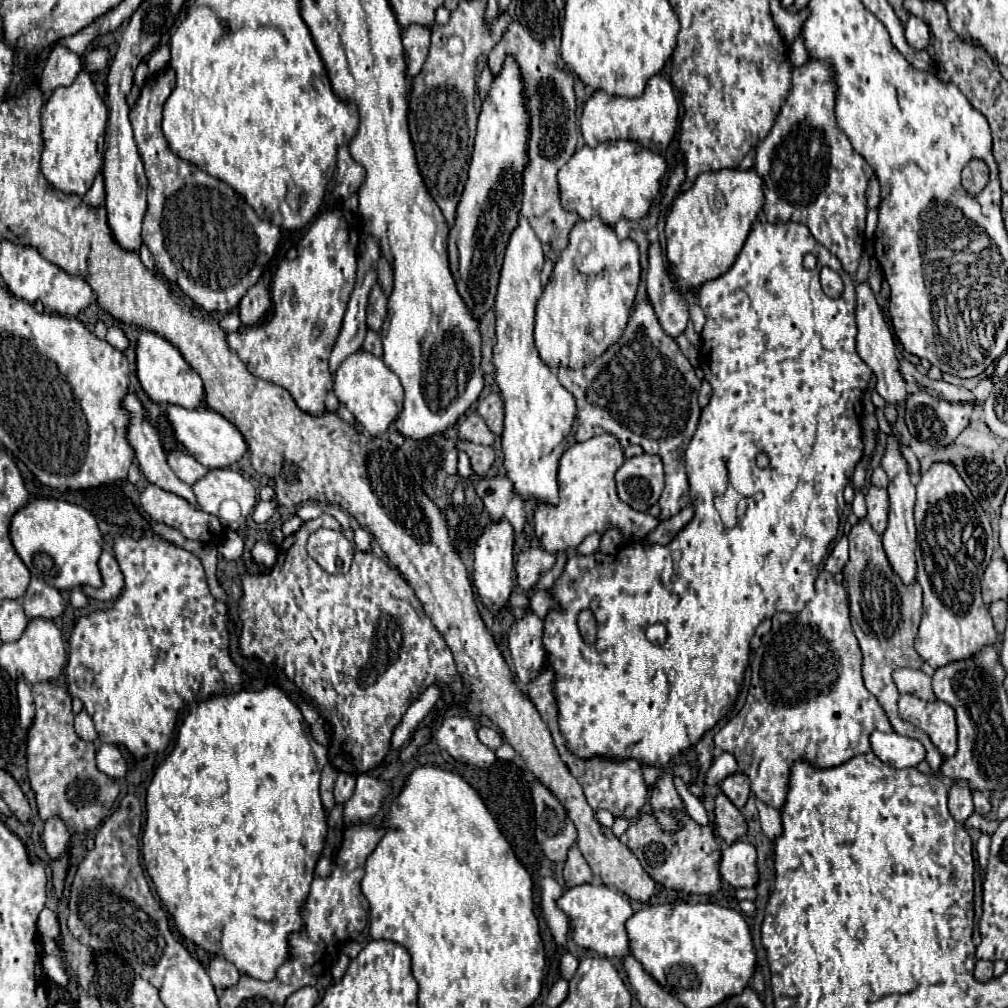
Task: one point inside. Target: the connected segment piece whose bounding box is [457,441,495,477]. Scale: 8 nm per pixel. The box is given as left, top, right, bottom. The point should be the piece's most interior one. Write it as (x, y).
(482, 457)

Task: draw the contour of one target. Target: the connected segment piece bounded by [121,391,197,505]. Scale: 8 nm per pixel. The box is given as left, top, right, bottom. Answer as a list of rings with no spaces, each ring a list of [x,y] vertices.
[[[127,391],[127,393],[125,393],[125,397],[121,399],[121,403],[123,403],[123,409],[129,413],[127,441],[129,441],[129,445],[131,445],[131,447],[133,447],[133,451],[135,451],[135,457],[137,457],[137,461],[139,461],[139,467],[141,467],[143,475],[145,475],[153,485],[159,485],[161,489],[171,491],[171,493],[175,493],[175,495],[179,495],[179,497],[183,497],[183,499],[187,499],[191,505],[197,505],[197,499],[195,499],[195,495],[193,495],[191,487],[189,487],[189,485],[185,485],[183,481],[179,481],[179,479],[175,477],[175,473],[169,469],[169,465],[167,465],[167,457],[165,457],[163,447],[161,447],[159,437],[157,437],[157,431],[151,427],[149,419],[145,417],[145,407],[143,407],[143,403],[139,401],[137,393],[135,393],[135,391]]]

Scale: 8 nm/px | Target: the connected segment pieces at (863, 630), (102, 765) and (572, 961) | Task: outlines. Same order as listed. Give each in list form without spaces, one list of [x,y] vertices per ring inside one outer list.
[[[859,519],[857,525],[851,527],[849,533],[849,561],[843,567],[843,581],[847,579],[847,599],[849,599],[849,615],[853,631],[859,639],[861,651],[863,651],[863,681],[865,687],[879,699],[885,713],[889,715],[889,721],[893,729],[899,735],[913,737],[923,743],[927,751],[927,761],[931,769],[937,773],[939,765],[943,763],[943,757],[939,755],[937,747],[931,743],[931,739],[917,727],[903,723],[897,713],[897,699],[899,691],[893,683],[893,671],[899,667],[911,667],[919,669],[923,665],[923,659],[913,647],[917,627],[921,621],[921,599],[923,591],[917,581],[911,585],[903,585],[903,581],[893,573],[887,555],[881,545],[881,535],[877,535],[871,525],[865,519]]]
[[[101,745],[101,749],[97,751],[97,767],[115,779],[125,777],[125,773],[127,773],[125,759],[115,745]]]
[[[565,953],[563,957],[561,957],[561,977],[565,979],[565,981],[569,981],[571,977],[573,977],[573,973],[577,971],[577,959],[573,957],[573,955],[569,955],[569,953]]]

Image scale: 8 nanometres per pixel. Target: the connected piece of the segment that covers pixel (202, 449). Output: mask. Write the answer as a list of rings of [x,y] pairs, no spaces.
[[[167,405],[167,419],[173,427],[175,439],[205,467],[223,469],[237,463],[247,453],[247,443],[239,429],[225,417],[211,409],[185,409],[179,405]]]

